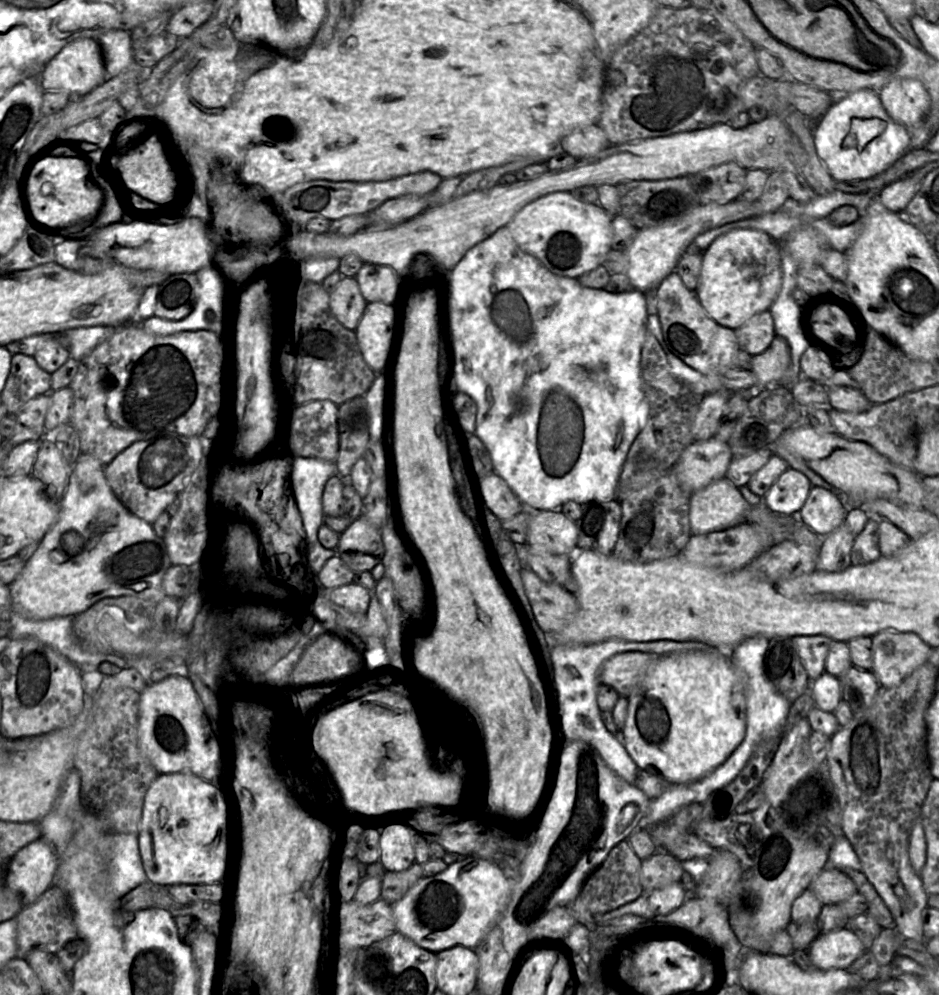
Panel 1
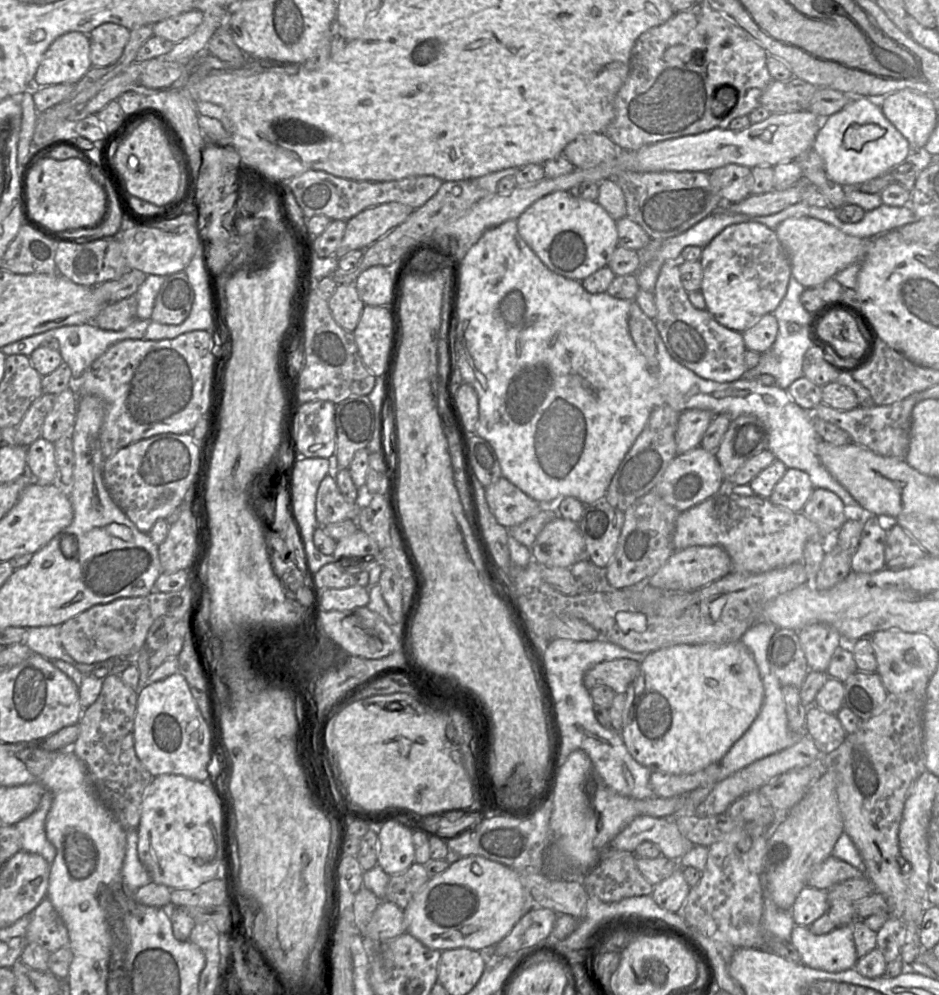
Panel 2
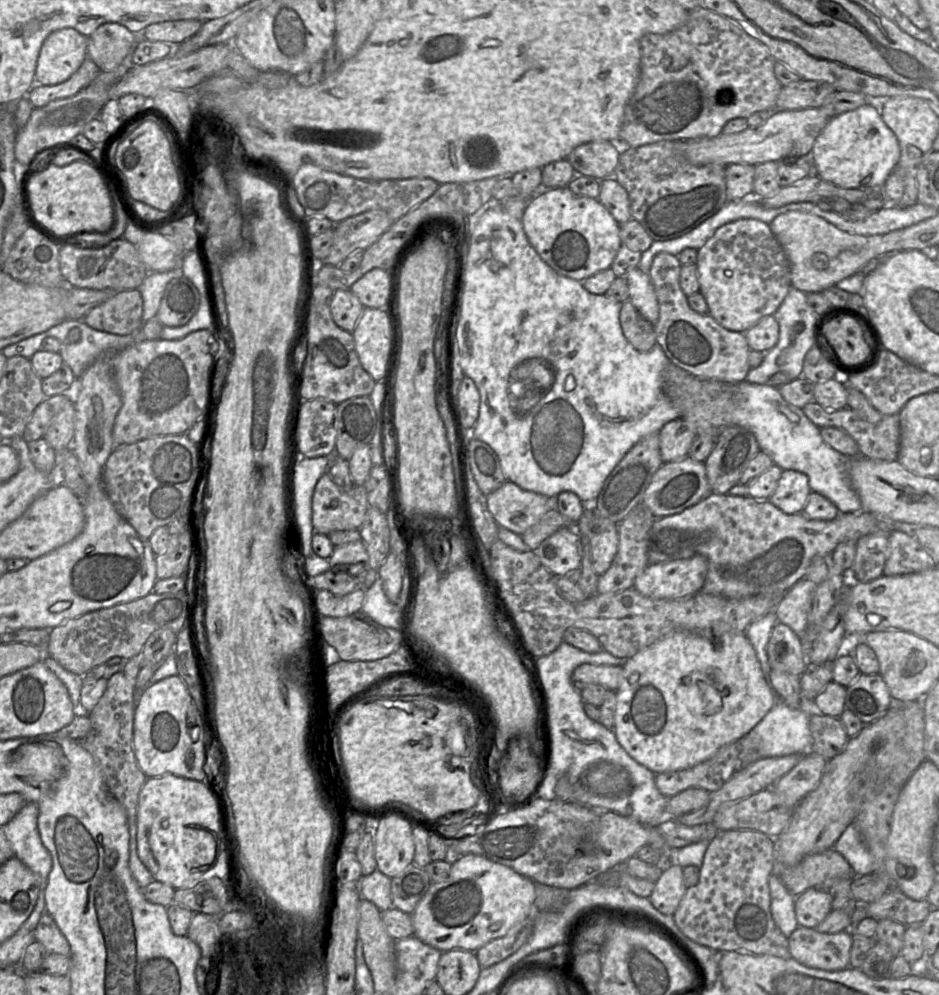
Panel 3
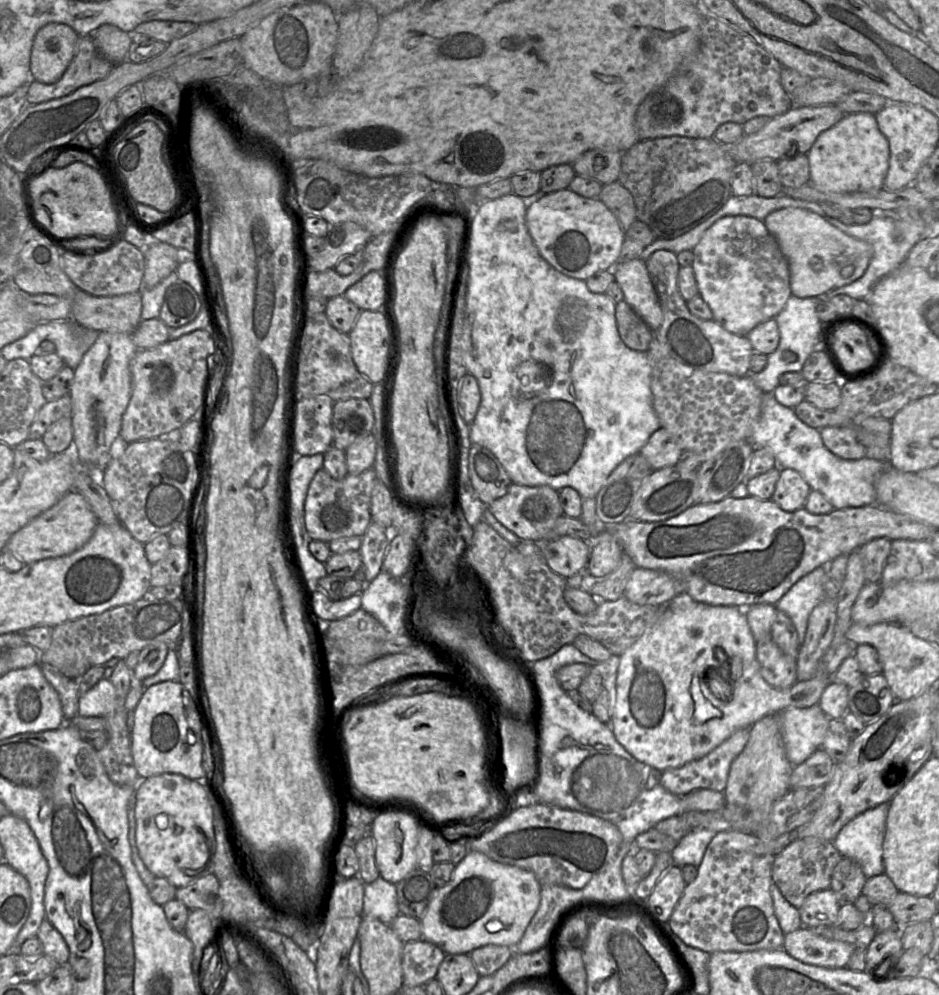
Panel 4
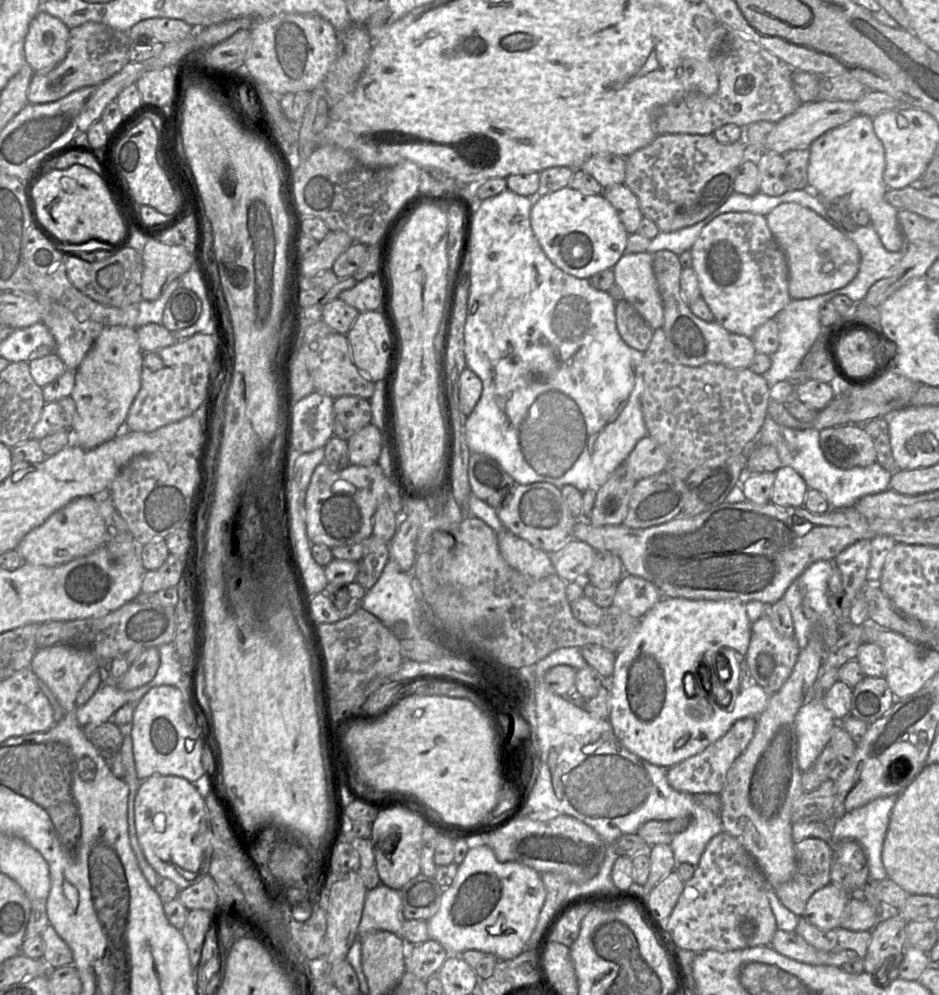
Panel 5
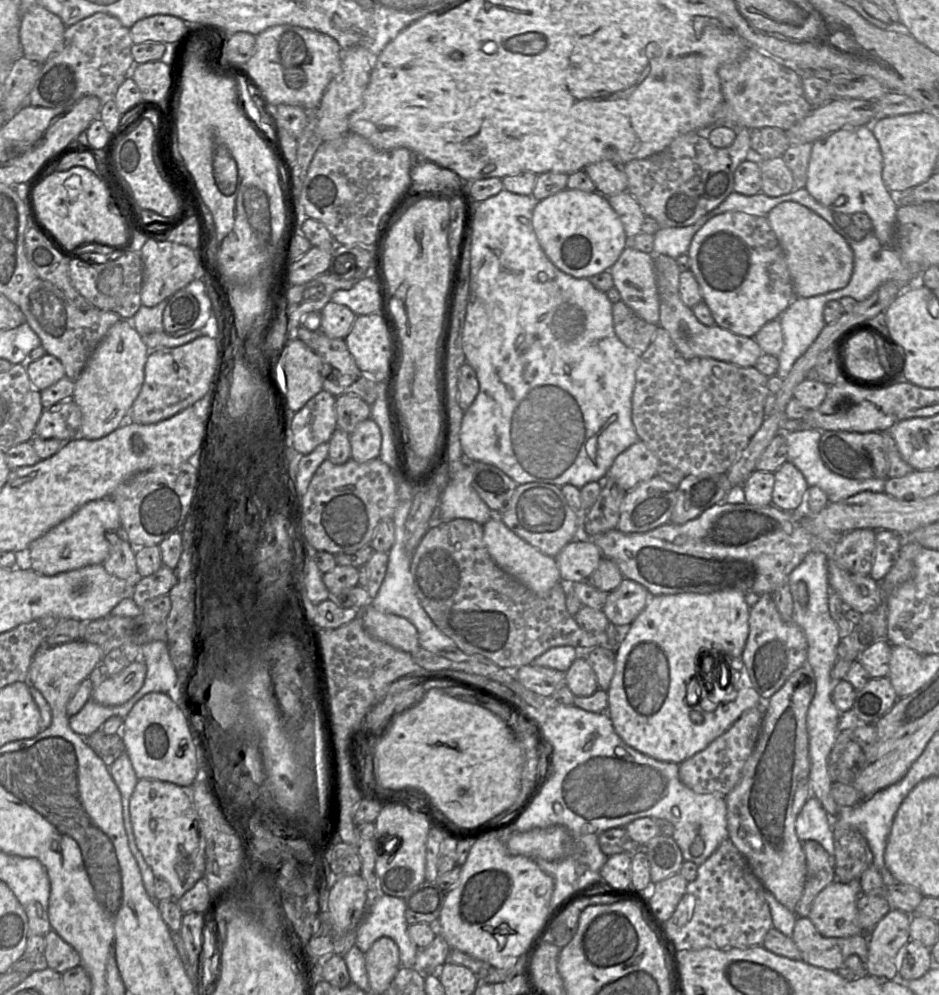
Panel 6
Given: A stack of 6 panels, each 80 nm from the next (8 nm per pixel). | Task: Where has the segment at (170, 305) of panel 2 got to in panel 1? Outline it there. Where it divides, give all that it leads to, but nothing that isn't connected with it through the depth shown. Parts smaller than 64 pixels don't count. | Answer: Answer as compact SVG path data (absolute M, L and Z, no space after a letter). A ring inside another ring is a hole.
M195 273L169 276L159 285L154 316L180 321L194 310L198 300L198 279Z

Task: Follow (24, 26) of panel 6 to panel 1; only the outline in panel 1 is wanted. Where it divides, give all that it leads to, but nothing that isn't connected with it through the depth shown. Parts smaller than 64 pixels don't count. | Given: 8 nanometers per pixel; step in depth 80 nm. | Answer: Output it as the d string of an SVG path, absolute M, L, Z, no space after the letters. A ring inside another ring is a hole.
M80 38L65 45L48 61L39 75L43 91L65 91L71 96L84 96L102 84L105 79L106 70L101 47L94 38Z

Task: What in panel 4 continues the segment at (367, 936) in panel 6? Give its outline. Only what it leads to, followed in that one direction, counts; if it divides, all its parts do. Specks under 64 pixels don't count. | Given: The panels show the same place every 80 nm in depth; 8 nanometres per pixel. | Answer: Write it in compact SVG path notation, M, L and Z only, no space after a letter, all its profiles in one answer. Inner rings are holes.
M379 876L371 883L365 883L363 913L364 916L373 916L385 924L391 924L394 918L400 913L397 900L396 885L386 881L381 876Z

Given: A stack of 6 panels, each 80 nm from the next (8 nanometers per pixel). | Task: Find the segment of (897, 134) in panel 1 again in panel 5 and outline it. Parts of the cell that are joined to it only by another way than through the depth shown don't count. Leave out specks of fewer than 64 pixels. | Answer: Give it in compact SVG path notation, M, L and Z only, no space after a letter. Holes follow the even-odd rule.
M856 115L847 123L818 137L809 150L808 189L824 202L835 203L842 211L867 211L884 248L891 252L903 250L905 238L899 224L898 210L885 198L888 190L883 180L885 149L875 134L873 119Z

